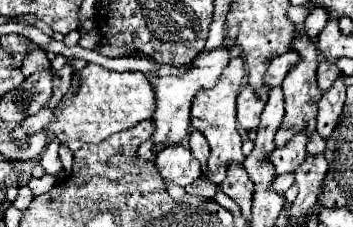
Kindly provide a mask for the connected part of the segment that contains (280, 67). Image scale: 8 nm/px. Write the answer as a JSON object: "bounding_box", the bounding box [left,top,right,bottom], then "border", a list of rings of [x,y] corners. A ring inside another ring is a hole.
{"bounding_box":[266,50,300,88],"border":[[[288,50],[286,54],[274,58],[272,64],[270,64],[270,68],[266,70],[266,84],[270,88],[280,86],[282,80],[284,80],[284,76],[286,76],[286,72],[290,68],[294,68],[294,64],[298,64],[298,62],[300,62],[300,54],[296,50]]]}

